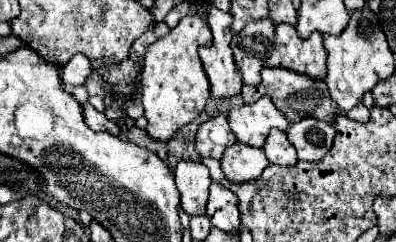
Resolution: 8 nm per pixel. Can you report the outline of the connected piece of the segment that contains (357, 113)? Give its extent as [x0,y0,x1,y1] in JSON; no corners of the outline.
[346,101,370,123]

